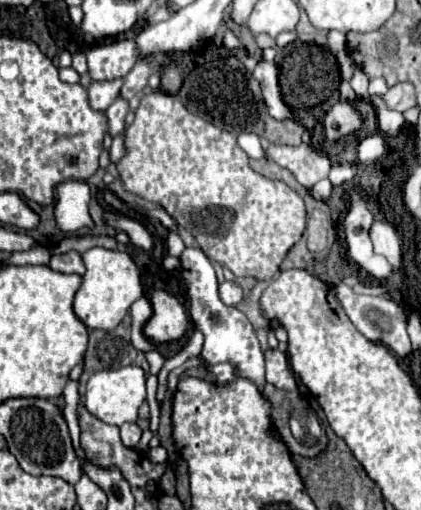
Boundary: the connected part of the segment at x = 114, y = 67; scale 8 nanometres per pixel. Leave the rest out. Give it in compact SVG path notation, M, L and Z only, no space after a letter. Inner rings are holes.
M119 39L105 45L91 47L87 51L89 75L93 81L111 81L115 77L125 77L139 57L139 47L135 39Z

